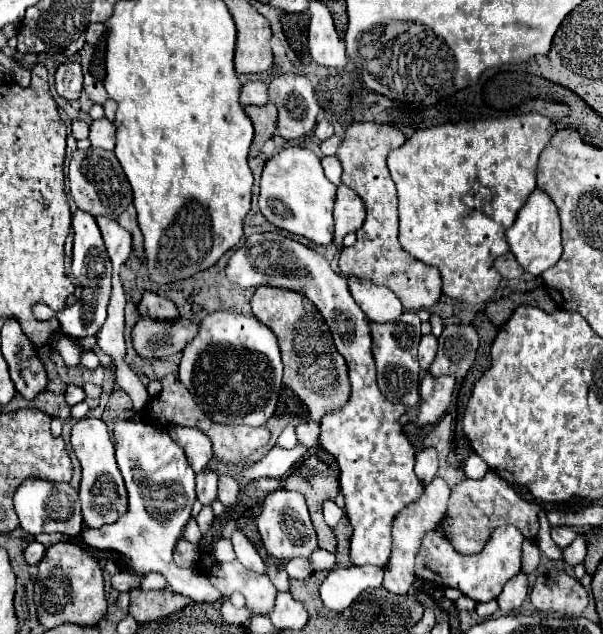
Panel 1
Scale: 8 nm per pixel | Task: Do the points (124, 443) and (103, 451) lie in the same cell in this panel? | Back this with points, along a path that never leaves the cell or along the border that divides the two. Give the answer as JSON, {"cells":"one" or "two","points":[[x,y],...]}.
{"cells":"two","points":[[85,527],[99,528],[104,526],[104,524],[117,522],[117,519],[122,514],[125,514],[127,510],[126,485],[116,462],[112,437]]}

